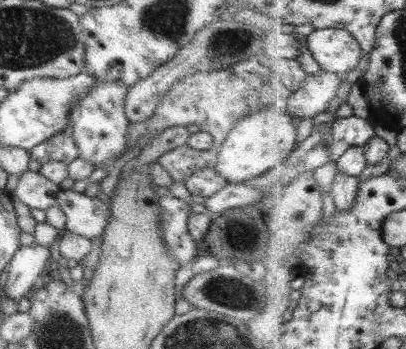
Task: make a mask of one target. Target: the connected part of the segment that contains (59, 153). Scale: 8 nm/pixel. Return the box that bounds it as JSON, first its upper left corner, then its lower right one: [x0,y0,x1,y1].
[29,119,79,165]

